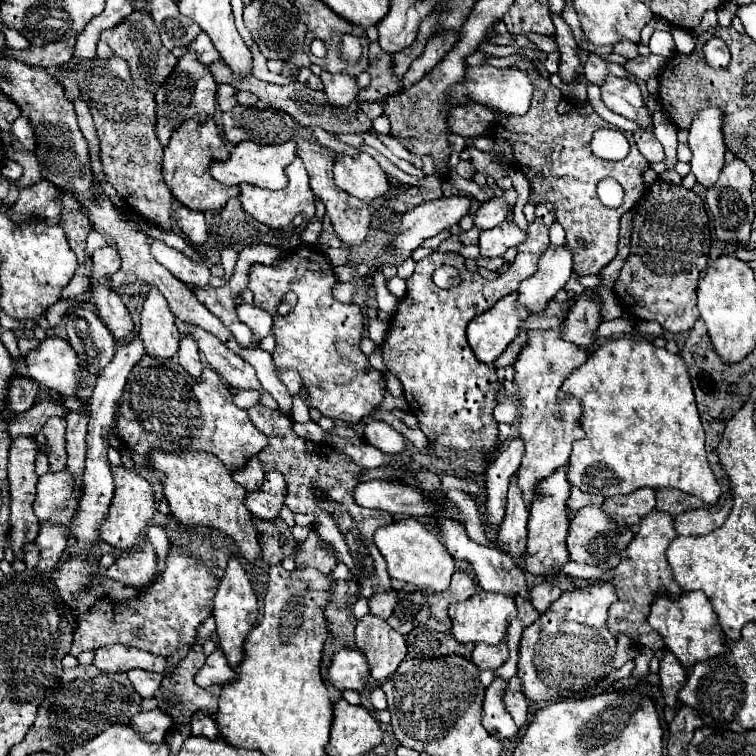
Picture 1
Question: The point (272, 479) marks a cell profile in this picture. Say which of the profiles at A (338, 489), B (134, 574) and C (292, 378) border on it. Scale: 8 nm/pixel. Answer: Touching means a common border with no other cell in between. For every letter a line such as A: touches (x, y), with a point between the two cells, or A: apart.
A: touches (283, 479)
B: apart
C: apart

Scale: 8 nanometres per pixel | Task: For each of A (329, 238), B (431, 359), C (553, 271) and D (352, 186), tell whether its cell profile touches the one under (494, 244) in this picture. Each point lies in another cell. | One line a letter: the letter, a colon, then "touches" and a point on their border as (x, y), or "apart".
A: apart
B: touches (523, 241)
C: apart
D: apart

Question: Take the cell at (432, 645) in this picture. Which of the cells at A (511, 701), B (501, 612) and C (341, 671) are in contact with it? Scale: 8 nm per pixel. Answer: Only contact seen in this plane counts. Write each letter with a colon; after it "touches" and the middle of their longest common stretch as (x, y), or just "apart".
A: apart
B: touches (459, 641)
C: apart

